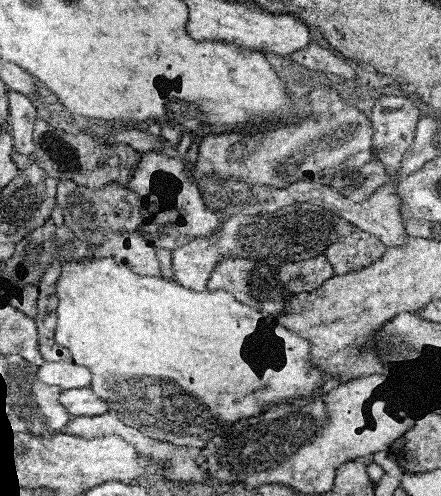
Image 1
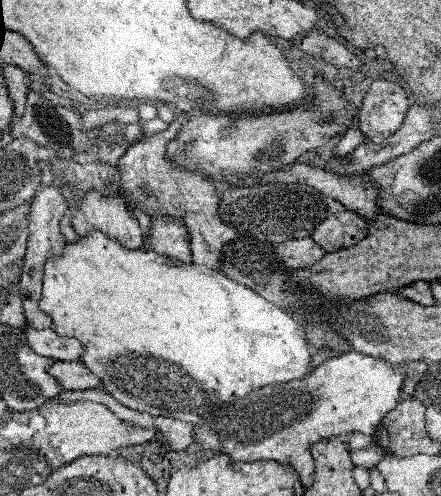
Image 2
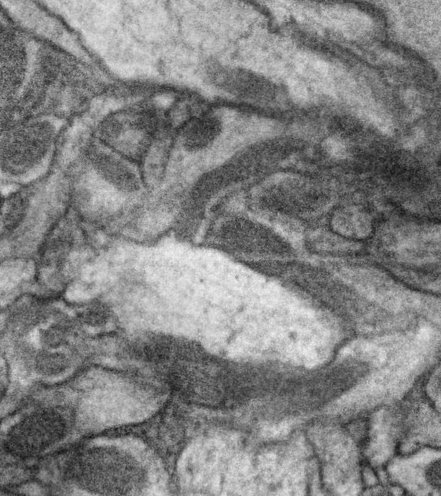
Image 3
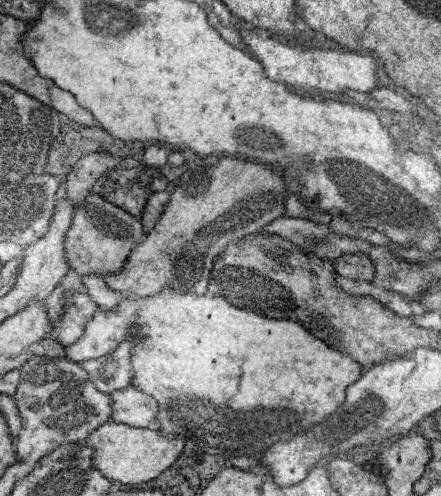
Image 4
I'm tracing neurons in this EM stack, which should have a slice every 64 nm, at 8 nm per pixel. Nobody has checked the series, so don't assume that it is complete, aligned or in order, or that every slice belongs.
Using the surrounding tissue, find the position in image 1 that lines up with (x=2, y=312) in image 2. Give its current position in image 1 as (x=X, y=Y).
(x=19, y=343)

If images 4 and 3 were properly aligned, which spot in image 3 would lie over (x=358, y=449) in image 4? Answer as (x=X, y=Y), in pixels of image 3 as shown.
(x=344, y=407)

